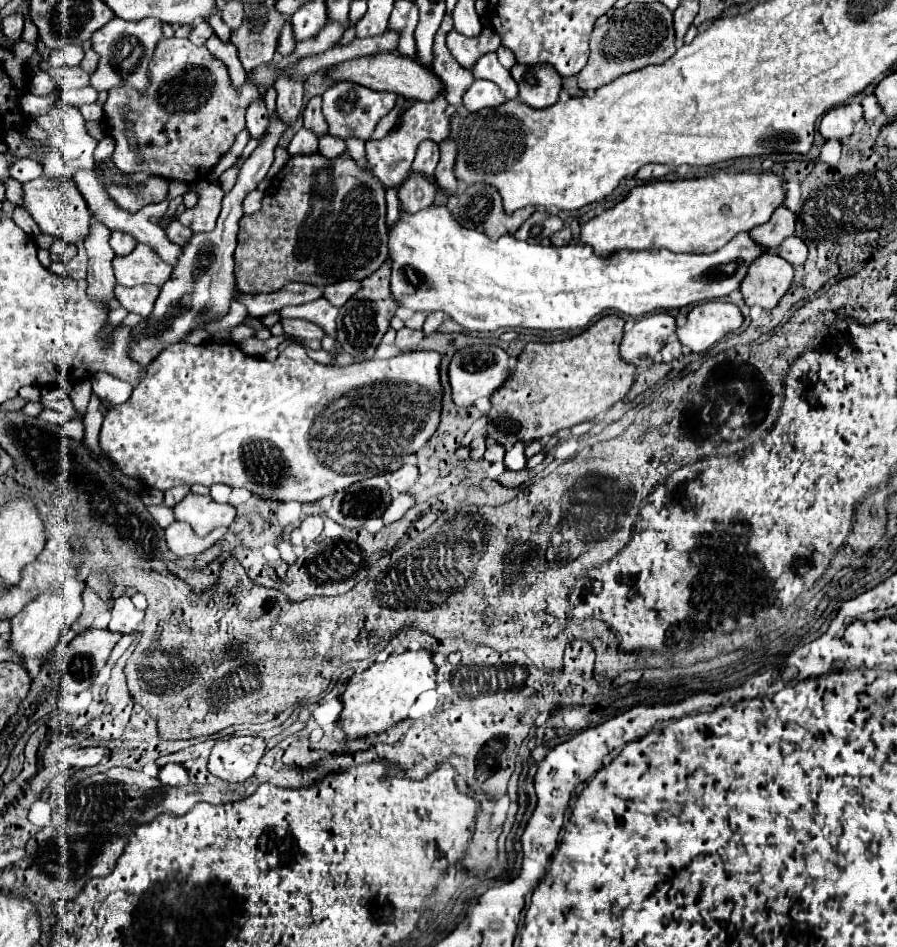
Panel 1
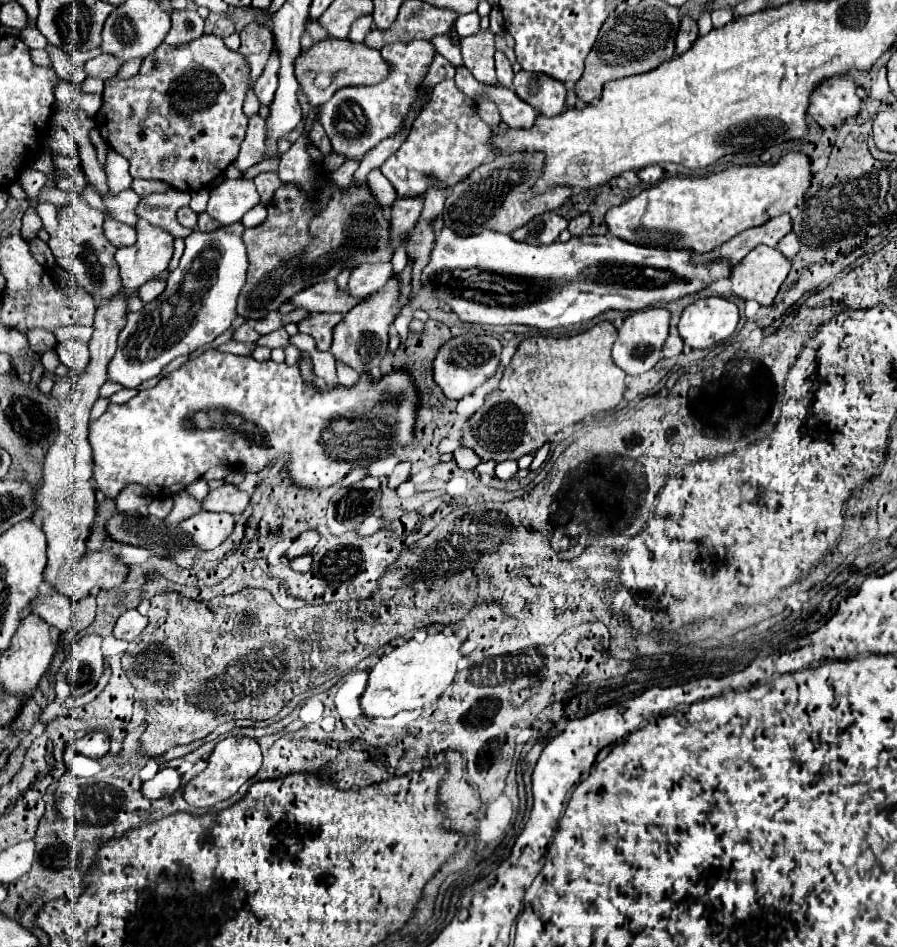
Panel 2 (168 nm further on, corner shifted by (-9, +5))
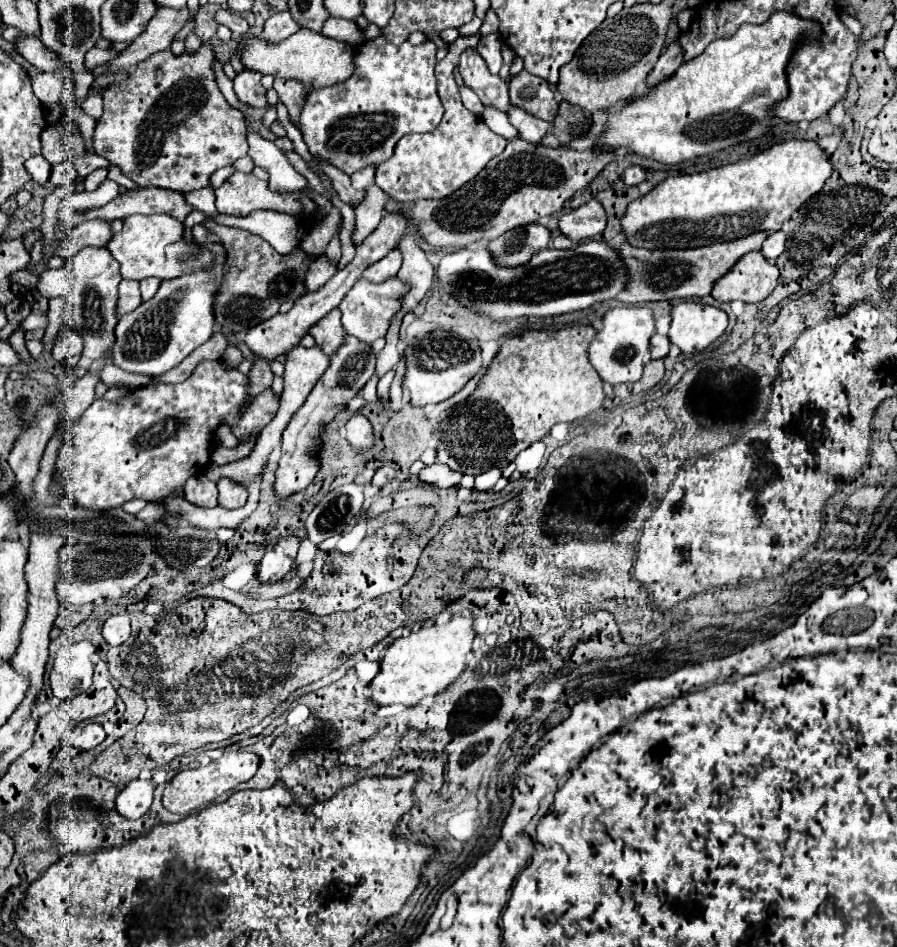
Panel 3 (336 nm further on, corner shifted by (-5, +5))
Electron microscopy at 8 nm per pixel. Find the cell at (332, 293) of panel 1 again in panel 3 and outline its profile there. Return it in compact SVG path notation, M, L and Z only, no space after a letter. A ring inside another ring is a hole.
M394 248L386 258L382 258L380 262L368 266L364 272L362 272L362 280L368 280L368 282L384 282L392 276L396 276L400 270L400 252Z

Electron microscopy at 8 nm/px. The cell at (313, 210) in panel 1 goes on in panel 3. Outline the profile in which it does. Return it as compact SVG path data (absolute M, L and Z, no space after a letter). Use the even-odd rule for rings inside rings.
M202 222L204 228L220 236L224 248L228 248L228 264L220 296L216 296L216 320L228 332L246 332L250 326L256 326L272 318L280 304L296 300L306 294L304 276L318 256L306 254L302 246L296 246L290 254L278 254L264 238L254 236L246 230L236 230L220 226L214 222Z

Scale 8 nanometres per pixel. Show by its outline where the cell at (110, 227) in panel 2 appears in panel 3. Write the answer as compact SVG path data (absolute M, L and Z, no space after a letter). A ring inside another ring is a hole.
M88 220L76 228L70 230L70 238L62 244L62 248L58 250L58 256L62 256L64 260L72 260L72 256L80 250L80 246L84 244L92 244L92 246L104 246L112 240L114 232L112 232L112 224L106 220Z

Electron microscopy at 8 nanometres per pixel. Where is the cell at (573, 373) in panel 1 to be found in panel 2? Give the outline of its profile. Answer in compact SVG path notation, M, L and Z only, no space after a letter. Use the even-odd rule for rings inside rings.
M598 322L594 328L570 338L532 336L522 340L510 364L506 366L498 388L492 390L486 396L484 406L470 416L470 428L462 432L462 446L472 448L482 462L494 460L500 464L504 460L518 460L520 456L538 450L550 436L566 426L576 424L580 418L616 408L626 388L626 374L620 372L610 358L610 348L616 336L618 332L612 322Z

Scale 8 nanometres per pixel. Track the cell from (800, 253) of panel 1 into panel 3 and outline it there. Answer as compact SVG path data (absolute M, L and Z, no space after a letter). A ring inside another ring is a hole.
M774 232L774 234L770 234L768 238L766 238L766 242L764 242L764 246L762 246L762 254L770 260L770 262L774 262L782 252L784 252L784 246L786 244L786 236L784 236L784 232Z

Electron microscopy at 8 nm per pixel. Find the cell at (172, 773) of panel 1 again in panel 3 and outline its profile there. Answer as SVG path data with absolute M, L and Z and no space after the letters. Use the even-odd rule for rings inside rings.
M132 780L116 798L116 810L128 820L136 820L144 816L154 800L156 786L150 780Z

